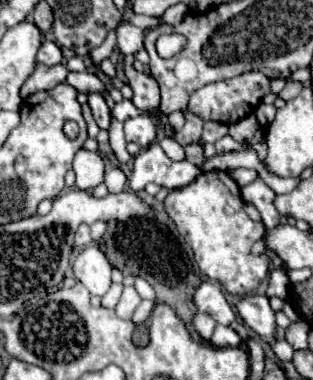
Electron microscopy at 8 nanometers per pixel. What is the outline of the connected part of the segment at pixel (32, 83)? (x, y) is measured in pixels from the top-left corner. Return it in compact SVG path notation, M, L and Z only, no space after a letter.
M36 65L34 73L26 79L24 87L20 89L20 97L28 97L32 95L32 91L42 91L42 89L52 89L60 83L66 81L68 77L68 67L66 65L56 65L56 67L44 67L44 65Z

